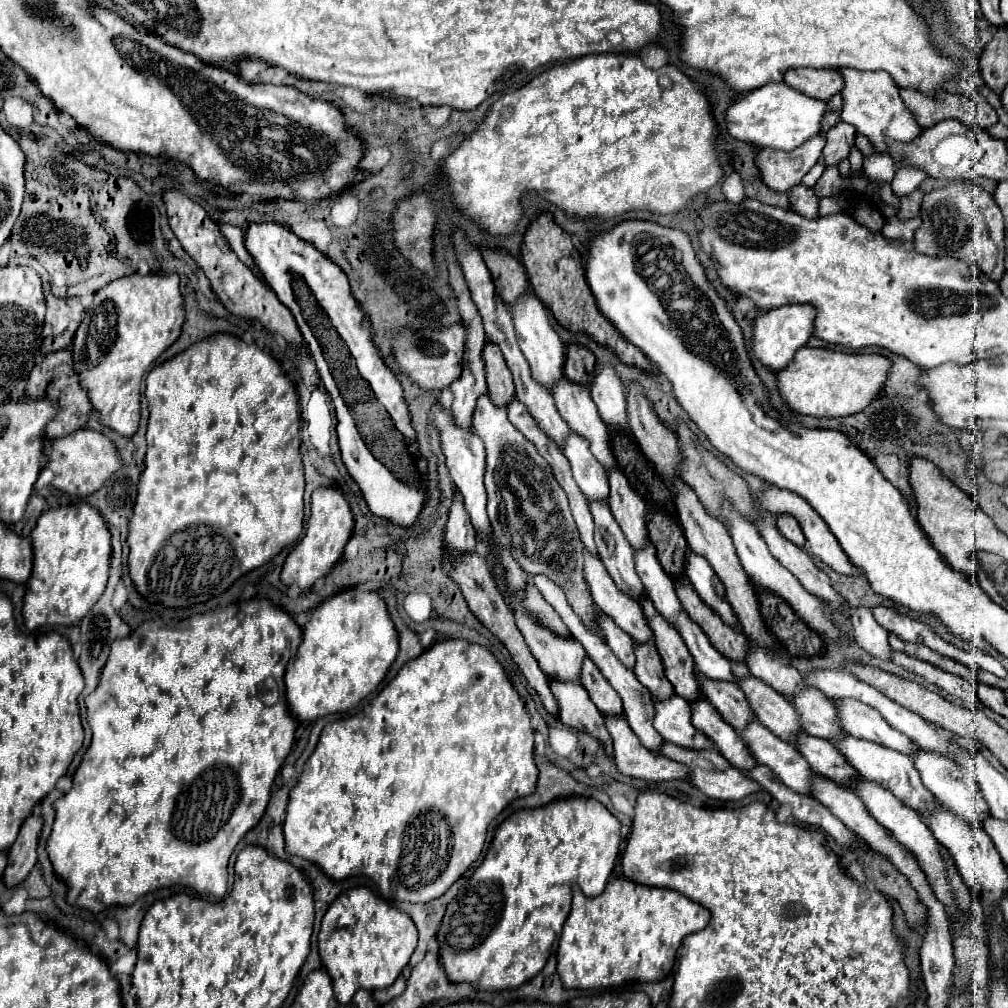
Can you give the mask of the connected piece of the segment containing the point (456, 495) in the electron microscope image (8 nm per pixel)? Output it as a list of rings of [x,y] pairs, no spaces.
[[[453,491],[451,507],[449,507],[449,519],[447,519],[447,529],[445,529],[445,541],[451,545],[451,549],[471,549],[475,551],[477,539],[475,539],[475,529],[467,517],[463,497],[459,491]]]

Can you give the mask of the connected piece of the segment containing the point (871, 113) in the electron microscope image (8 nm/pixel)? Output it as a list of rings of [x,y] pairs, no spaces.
[[[839,69],[845,79],[843,87],[843,111],[841,119],[845,123],[851,123],[857,133],[865,135],[869,143],[875,147],[881,155],[891,155],[887,141],[899,141],[899,143],[911,143],[921,135],[921,127],[915,121],[915,117],[909,113],[905,103],[899,97],[899,89],[895,89],[895,83],[891,77],[883,71],[853,71],[853,69]]]

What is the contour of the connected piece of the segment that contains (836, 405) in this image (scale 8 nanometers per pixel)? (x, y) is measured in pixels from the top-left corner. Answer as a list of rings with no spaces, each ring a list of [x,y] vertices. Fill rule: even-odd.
[[[803,347],[799,355],[795,355],[795,361],[777,373],[777,379],[781,395],[797,413],[811,417],[847,417],[861,413],[879,393],[883,393],[891,367],[891,359],[877,353],[861,355]]]

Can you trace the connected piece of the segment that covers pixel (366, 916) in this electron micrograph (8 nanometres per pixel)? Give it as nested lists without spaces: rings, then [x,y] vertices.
[[[367,887],[341,893],[323,917],[319,931],[319,955],[331,973],[335,997],[349,1003],[359,989],[389,987],[409,963],[417,945],[417,929],[411,917],[375,897]]]

